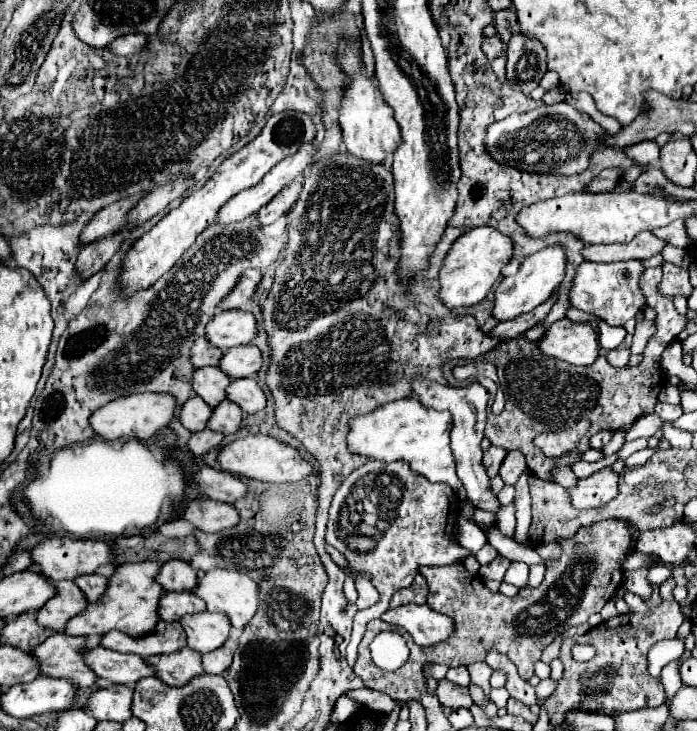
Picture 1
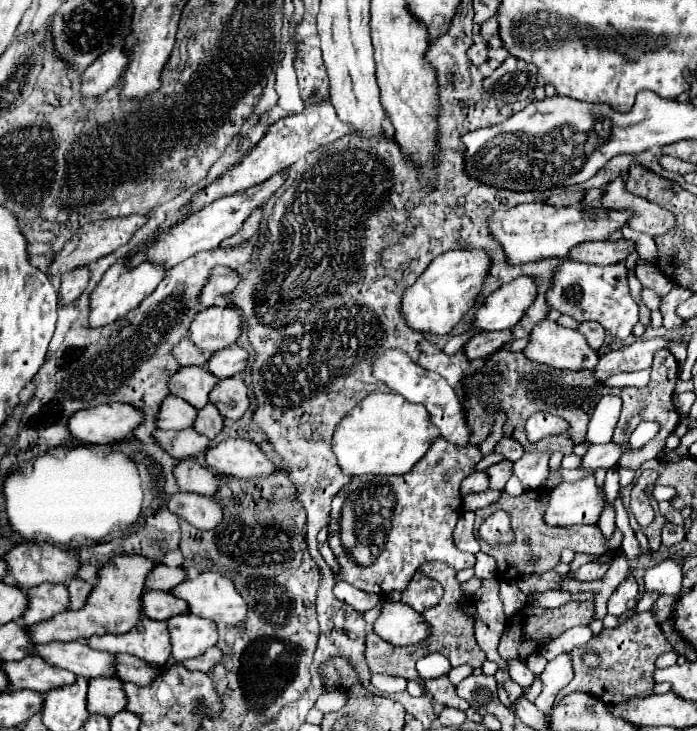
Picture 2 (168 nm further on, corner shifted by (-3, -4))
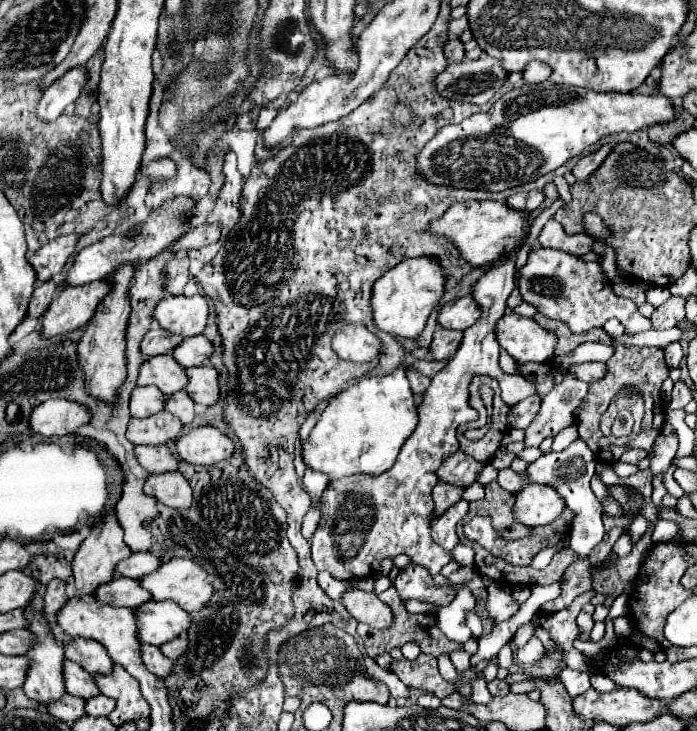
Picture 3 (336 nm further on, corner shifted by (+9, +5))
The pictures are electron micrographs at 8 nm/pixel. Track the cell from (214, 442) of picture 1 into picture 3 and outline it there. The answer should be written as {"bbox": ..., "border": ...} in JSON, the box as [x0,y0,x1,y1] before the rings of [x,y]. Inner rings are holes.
{"bbox":[126,412,182,444],"border":[[[158,412],[148,418],[130,418],[126,438],[132,444],[166,444],[182,434],[182,422],[170,412]]]}

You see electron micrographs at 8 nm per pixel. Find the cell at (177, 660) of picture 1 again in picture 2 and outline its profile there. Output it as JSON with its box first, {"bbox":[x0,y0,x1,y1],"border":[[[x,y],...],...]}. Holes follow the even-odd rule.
{"bbox":[116,655,172,685],"border":[[[116,655],[116,671],[120,681],[132,681],[136,685],[150,685],[164,669],[170,669],[172,665],[144,665],[138,657],[132,655]]]}

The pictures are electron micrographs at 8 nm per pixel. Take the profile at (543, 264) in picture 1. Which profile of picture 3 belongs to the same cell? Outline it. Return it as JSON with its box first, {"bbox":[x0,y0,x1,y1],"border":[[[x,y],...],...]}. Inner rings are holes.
{"bbox":[438,294,480,330],"border":[[[472,294],[446,302],[438,312],[438,324],[448,330],[466,330],[480,316],[480,308],[474,304]]]}

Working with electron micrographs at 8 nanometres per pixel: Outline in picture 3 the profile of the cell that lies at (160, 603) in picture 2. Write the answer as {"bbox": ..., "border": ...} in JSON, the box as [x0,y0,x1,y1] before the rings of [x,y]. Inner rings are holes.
{"bbox":[96,576,152,608],"border":[[[114,576],[108,584],[102,584],[96,588],[96,600],[110,604],[110,606],[124,606],[124,608],[136,608],[144,602],[148,602],[152,596],[146,592],[140,582],[128,580],[122,576]]]}

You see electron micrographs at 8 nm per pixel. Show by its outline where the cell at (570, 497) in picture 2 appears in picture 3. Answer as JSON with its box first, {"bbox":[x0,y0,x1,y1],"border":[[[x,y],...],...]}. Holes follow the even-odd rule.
{"bbox":[512,484,564,528],"border":[[[530,484],[520,494],[516,494],[512,514],[516,516],[518,524],[536,528],[556,520],[564,506],[564,500],[550,486]]]}

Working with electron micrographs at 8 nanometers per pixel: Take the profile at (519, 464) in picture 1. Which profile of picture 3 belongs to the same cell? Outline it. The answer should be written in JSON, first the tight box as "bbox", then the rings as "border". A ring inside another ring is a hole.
{"bbox":[436,452,482,486],"border":[[[454,452],[452,456],[448,456],[448,460],[444,460],[444,464],[440,466],[440,472],[436,472],[438,480],[448,482],[448,484],[458,484],[458,486],[470,486],[478,472],[482,470],[482,462],[476,462],[472,456],[464,454],[464,452]]]}

